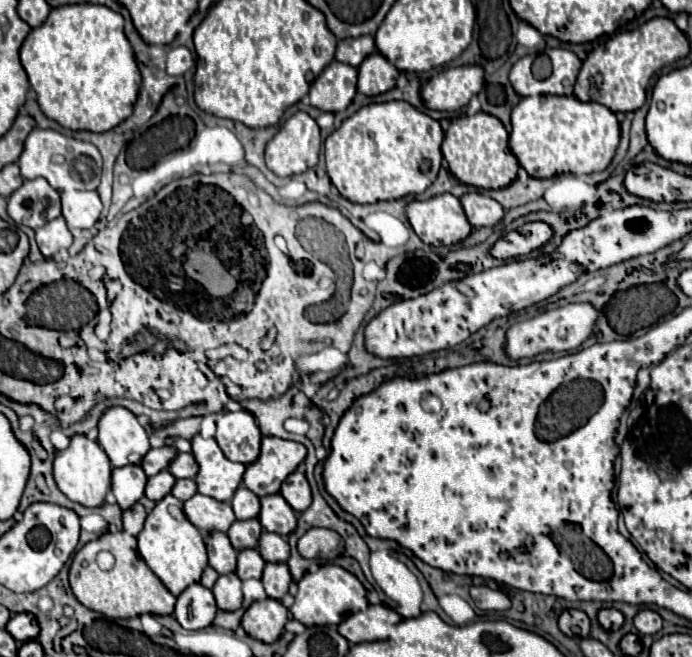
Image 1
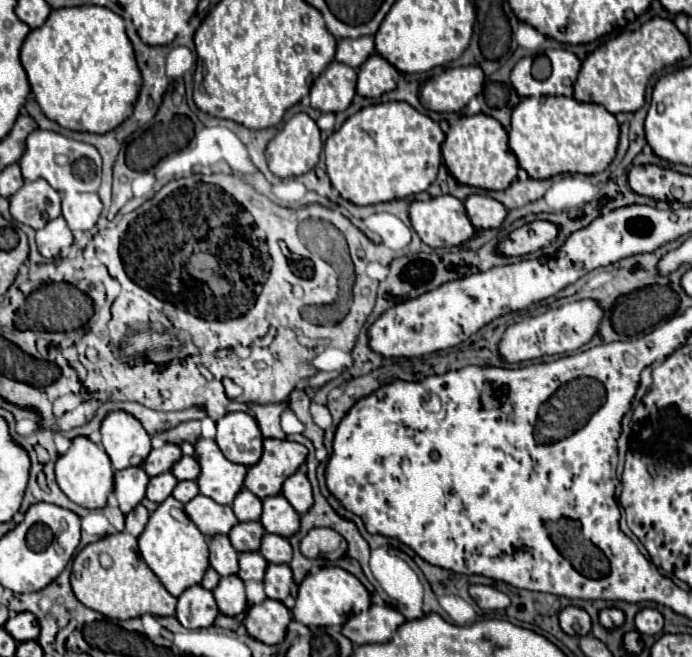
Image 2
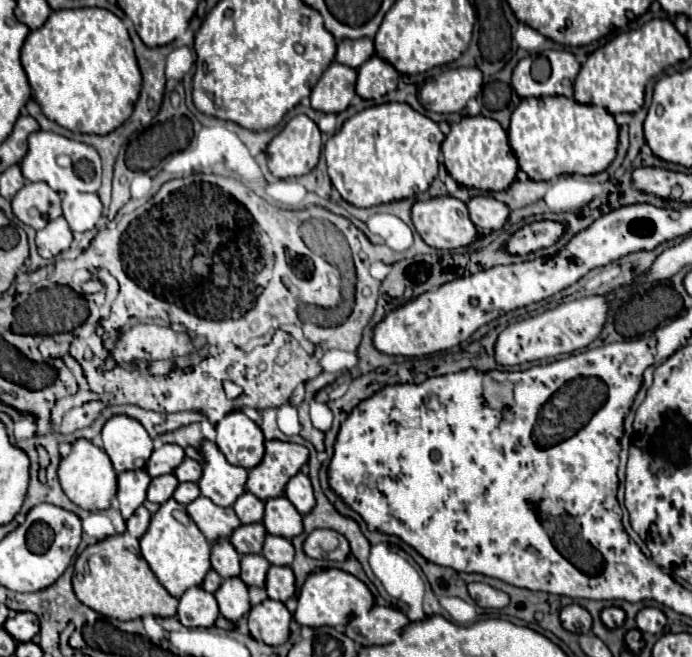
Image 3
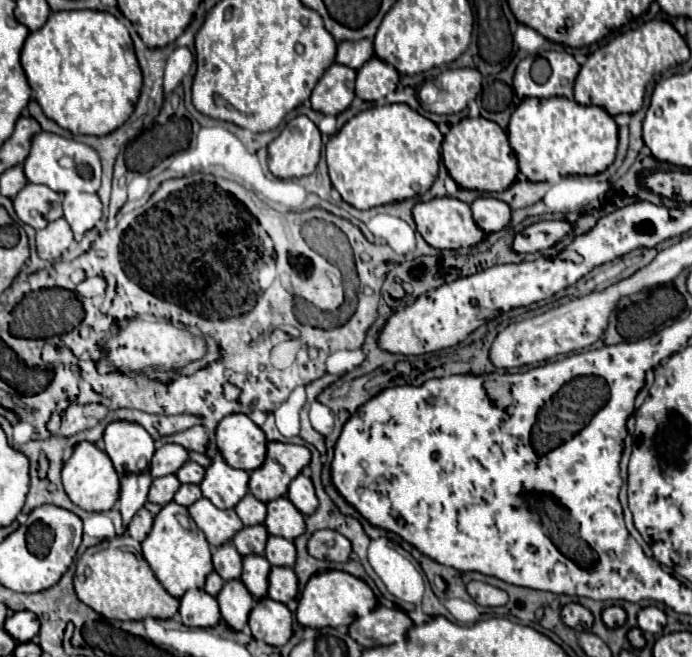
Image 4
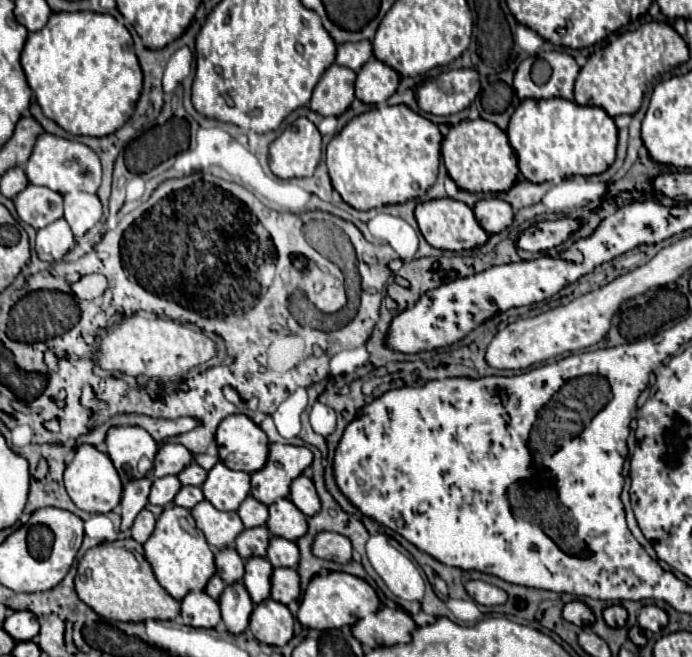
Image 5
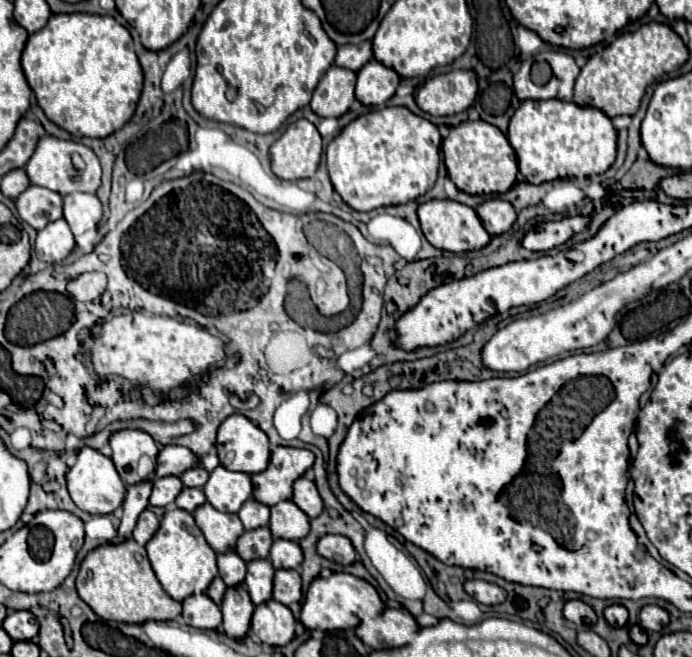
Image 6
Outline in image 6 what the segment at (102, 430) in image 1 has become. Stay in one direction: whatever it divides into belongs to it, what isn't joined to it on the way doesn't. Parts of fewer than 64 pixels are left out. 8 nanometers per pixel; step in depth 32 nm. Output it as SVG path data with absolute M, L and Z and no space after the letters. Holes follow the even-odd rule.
M118 430L110 436L110 450L112 450L112 462L124 480L124 484L136 484L140 482L136 466L140 456L148 454L152 460L158 454L158 446L152 440L152 436L144 430Z

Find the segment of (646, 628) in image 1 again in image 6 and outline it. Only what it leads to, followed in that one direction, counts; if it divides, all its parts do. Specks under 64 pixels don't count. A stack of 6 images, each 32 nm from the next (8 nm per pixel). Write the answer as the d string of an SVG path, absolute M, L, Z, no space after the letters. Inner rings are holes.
M656 604L640 610L640 626L648 632L662 632L668 626L668 612Z

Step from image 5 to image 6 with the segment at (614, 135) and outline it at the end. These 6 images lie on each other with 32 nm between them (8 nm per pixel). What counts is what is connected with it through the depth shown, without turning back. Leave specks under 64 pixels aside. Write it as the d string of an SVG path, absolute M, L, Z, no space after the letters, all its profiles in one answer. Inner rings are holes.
M524 100L510 118L508 142L516 152L518 168L530 184L542 184L556 178L586 178L592 174L604 174L616 158L616 128L612 120L598 108L578 106L566 100Z

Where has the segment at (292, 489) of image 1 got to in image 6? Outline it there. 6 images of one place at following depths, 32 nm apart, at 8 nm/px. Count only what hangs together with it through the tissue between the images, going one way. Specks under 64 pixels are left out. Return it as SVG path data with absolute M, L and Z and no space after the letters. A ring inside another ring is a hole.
M300 476L294 482L294 492L292 492L292 502L310 518L316 518L322 512L322 498L314 486L312 480Z

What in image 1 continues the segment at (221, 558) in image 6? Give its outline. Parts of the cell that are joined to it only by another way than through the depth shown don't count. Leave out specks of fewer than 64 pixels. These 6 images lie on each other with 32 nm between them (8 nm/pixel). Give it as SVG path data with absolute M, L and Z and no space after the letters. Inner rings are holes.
M208 532L204 536L204 542L208 550L208 564L218 574L228 574L236 570L236 550L232 548L224 532Z

